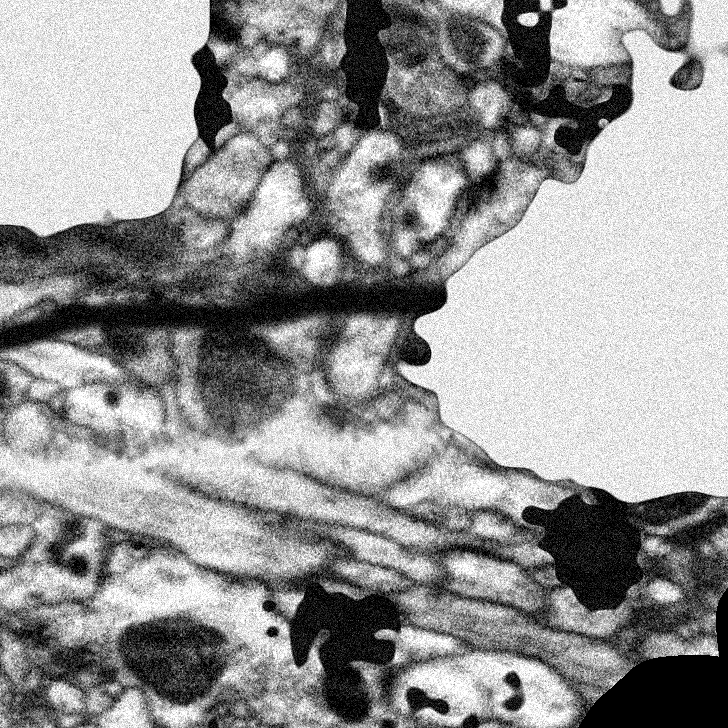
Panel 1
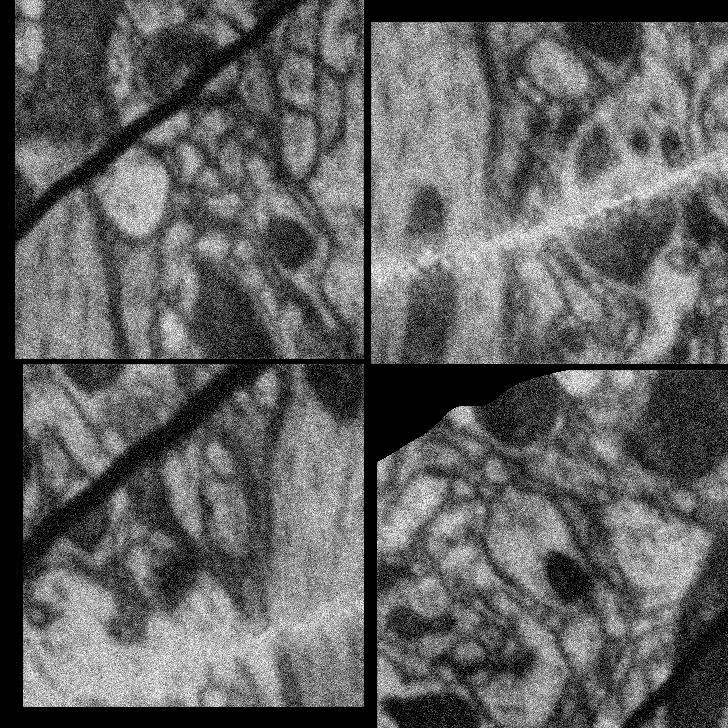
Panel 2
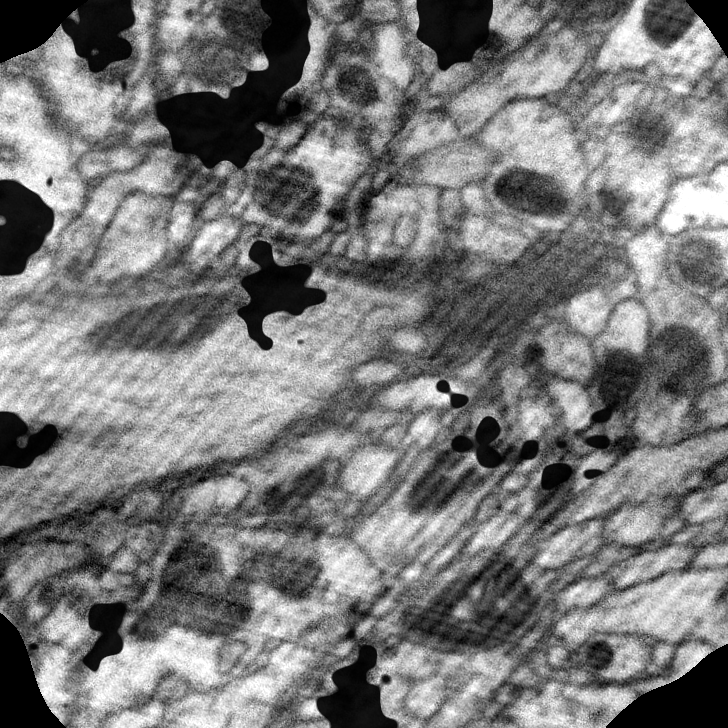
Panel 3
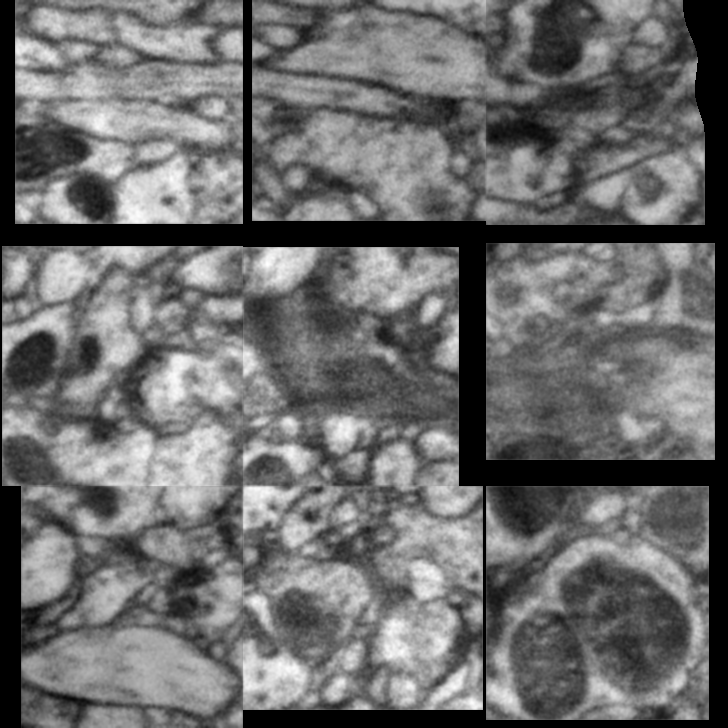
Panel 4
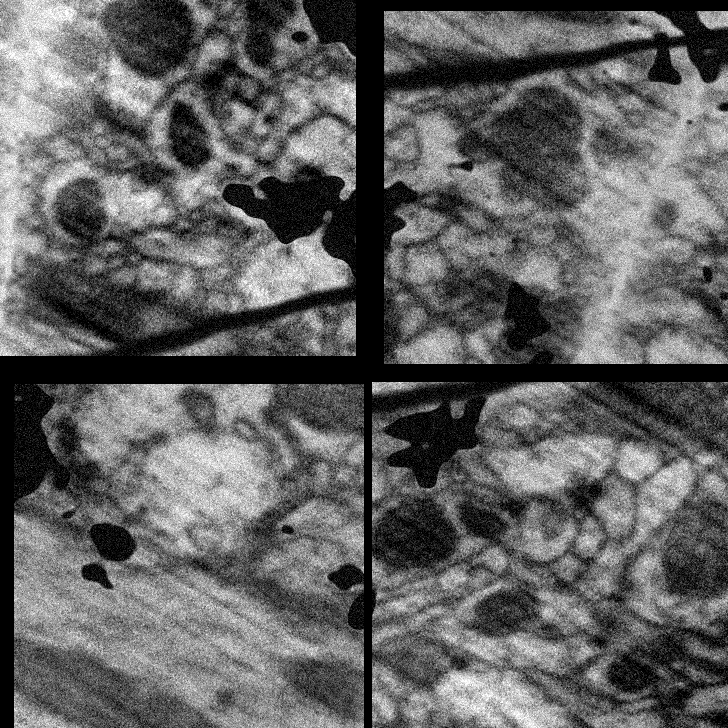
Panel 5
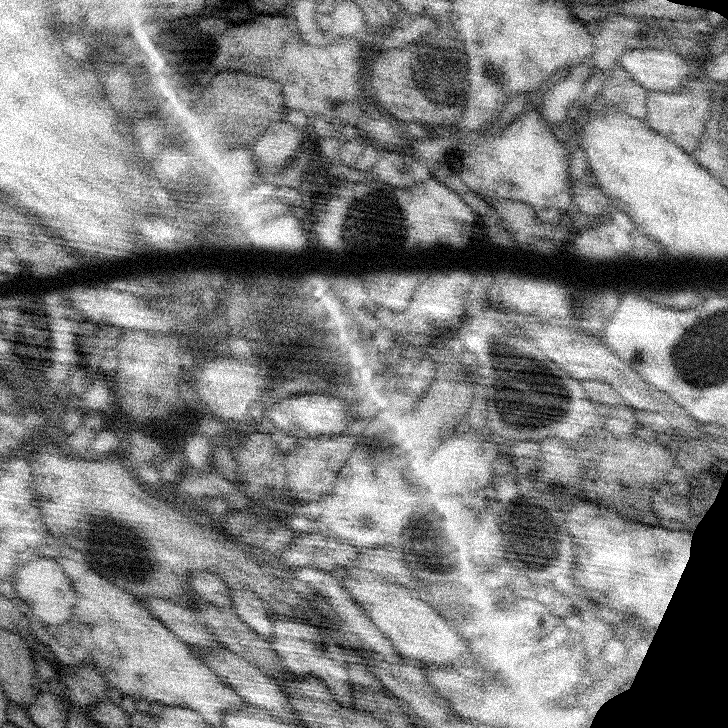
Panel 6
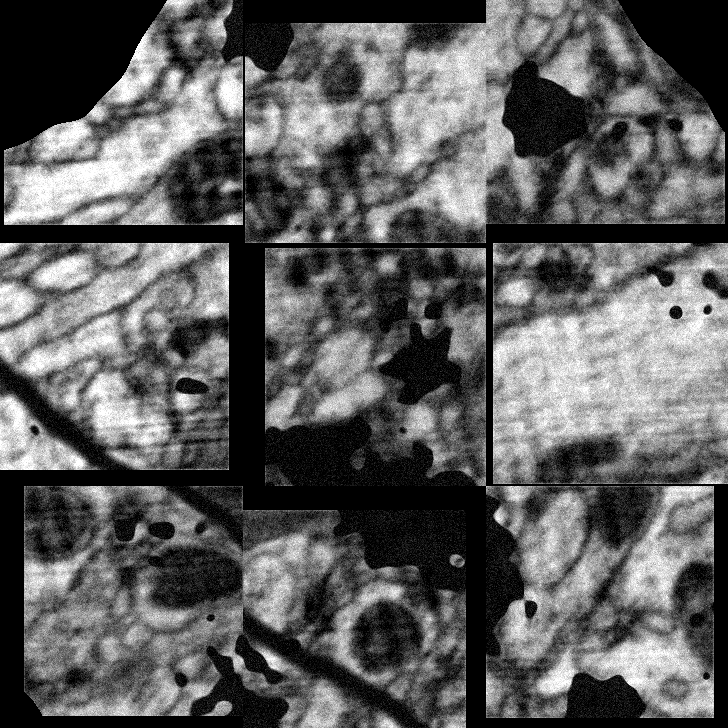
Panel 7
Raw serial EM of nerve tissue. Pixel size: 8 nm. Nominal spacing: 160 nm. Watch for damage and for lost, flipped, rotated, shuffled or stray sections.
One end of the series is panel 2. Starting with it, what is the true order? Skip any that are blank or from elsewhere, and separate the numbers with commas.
2, 5, 3, 7, 6, 4, 1

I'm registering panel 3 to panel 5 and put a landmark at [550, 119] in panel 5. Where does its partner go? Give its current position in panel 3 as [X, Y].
[197, 569]

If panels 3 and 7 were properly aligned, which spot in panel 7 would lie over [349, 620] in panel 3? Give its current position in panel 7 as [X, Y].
[343, 203]

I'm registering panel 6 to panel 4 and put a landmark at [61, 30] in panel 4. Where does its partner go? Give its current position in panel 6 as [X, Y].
[373, 699]

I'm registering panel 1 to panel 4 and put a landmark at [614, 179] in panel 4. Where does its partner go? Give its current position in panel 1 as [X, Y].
[27, 398]

